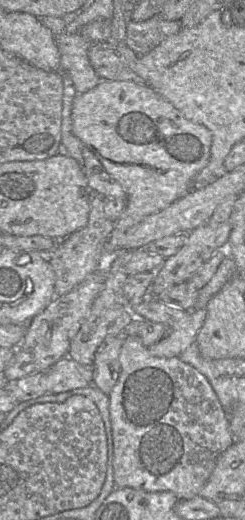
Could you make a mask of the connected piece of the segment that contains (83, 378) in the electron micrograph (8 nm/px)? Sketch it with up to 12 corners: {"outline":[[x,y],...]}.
{"outline":[[68,357],[47,372],[48,394],[84,388],[93,365]]}

